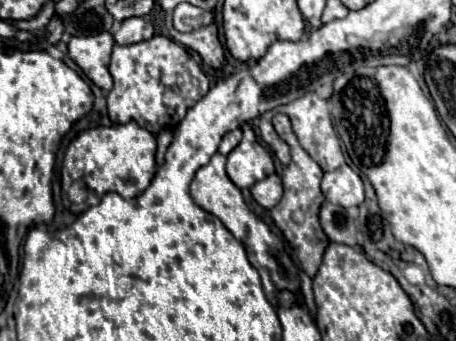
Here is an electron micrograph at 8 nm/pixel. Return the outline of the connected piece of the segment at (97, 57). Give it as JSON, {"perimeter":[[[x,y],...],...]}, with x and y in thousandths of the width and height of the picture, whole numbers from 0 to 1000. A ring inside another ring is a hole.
{"perimeter":[[[241,94],[206,106],[162,106],[149,123],[149,164],[175,194],[175,205],[228,270],[246,264],[246,223],[237,211],[250,111]]]}

